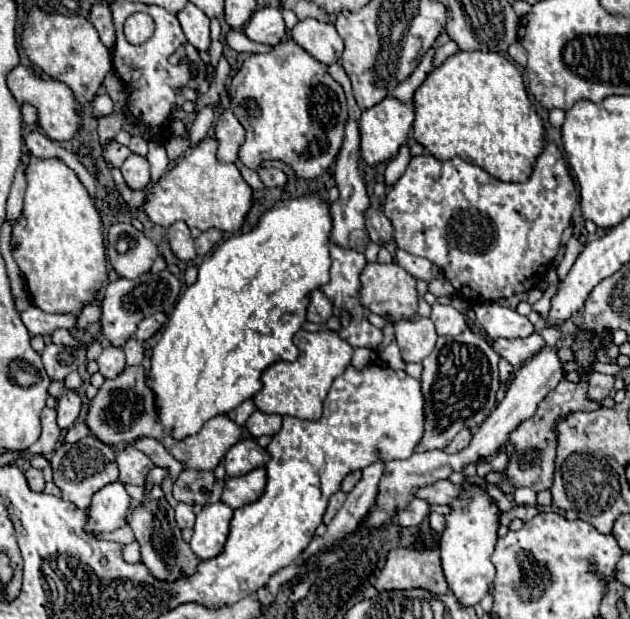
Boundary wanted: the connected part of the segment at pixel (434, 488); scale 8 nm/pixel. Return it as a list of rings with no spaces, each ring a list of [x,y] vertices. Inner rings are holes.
[[[440,480],[428,488],[418,490],[418,498],[426,500],[430,504],[450,504],[460,494],[462,494],[462,488],[454,486],[450,480]]]

